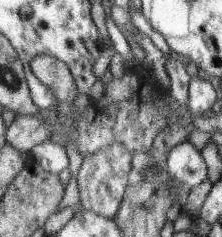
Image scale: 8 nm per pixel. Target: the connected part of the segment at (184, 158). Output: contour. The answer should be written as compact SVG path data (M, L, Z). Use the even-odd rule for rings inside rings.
M187 140L176 144L168 152L165 170L172 178L188 188L198 186L206 178L206 166L201 152Z

